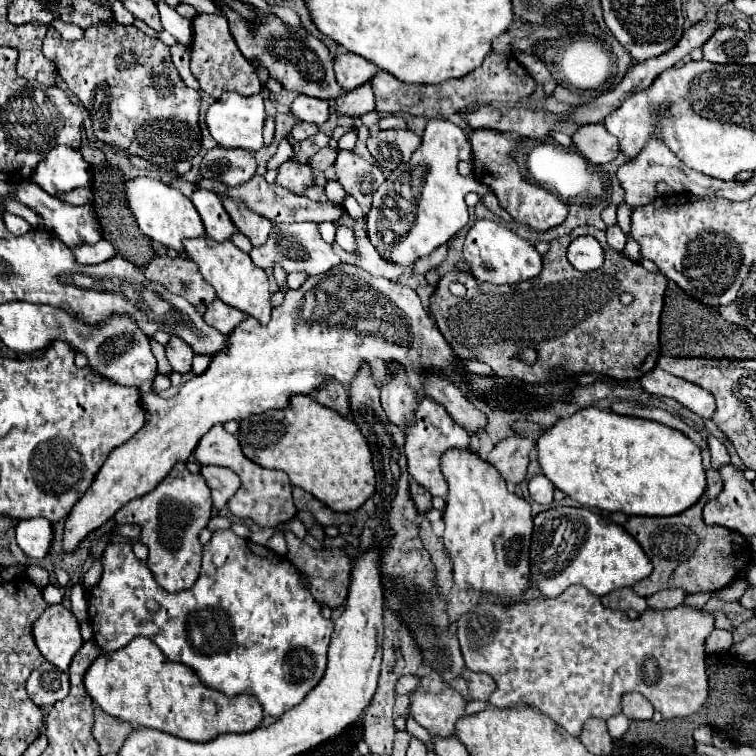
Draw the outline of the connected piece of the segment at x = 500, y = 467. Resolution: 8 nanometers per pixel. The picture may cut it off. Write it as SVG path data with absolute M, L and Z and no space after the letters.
M505 437L491 449L487 461L491 461L491 465L497 467L497 471L503 475L507 483L517 485L525 479L529 453L533 449L535 441L529 437Z

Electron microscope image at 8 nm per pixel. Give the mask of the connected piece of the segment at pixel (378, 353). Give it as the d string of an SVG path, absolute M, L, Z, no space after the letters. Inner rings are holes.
M339 263L321 275L309 277L299 289L287 291L283 305L273 307L271 321L267 325L255 321L253 317L247 317L243 323L239 323L233 329L233 333L229 335L229 341L231 341L229 349L215 355L207 371L187 381L175 397L163 399L155 391L149 391L143 395L143 405L149 413L149 419L127 443L123 443L121 447L115 447L109 453L107 461L103 463L101 471L97 473L87 493L75 503L75 509L71 509L65 521L65 533L63 533L65 553L73 553L89 533L93 533L103 523L113 519L123 505L151 493L175 463L189 459L199 439L213 425L225 423L231 419L241 421L249 415L263 413L269 409L285 409L289 405L291 395L313 393L315 387L321 383L321 377L335 377L339 383L349 383L359 363L367 361L371 365L375 383L379 383L385 375L383 361L397 359L401 365L405 365L409 375L409 387L415 389L419 397L425 397L423 383L417 373L419 369L441 369L457 385L461 385L463 381L457 373L453 373L453 365L457 357L451 353L435 321L431 321L431 317L423 309L419 295L407 285L393 283L389 279L371 277L365 269L359 269L357 265L351 265L351 263ZM303 305L311 305L311 315L303 311Z

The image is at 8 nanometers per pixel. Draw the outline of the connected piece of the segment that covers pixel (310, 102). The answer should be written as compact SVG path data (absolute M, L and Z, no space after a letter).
M297 95L297 99L291 105L291 113L307 123L321 125L329 119L329 103L321 99L311 99L305 95Z

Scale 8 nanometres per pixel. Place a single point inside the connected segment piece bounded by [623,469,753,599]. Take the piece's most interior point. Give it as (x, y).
(686, 553)

